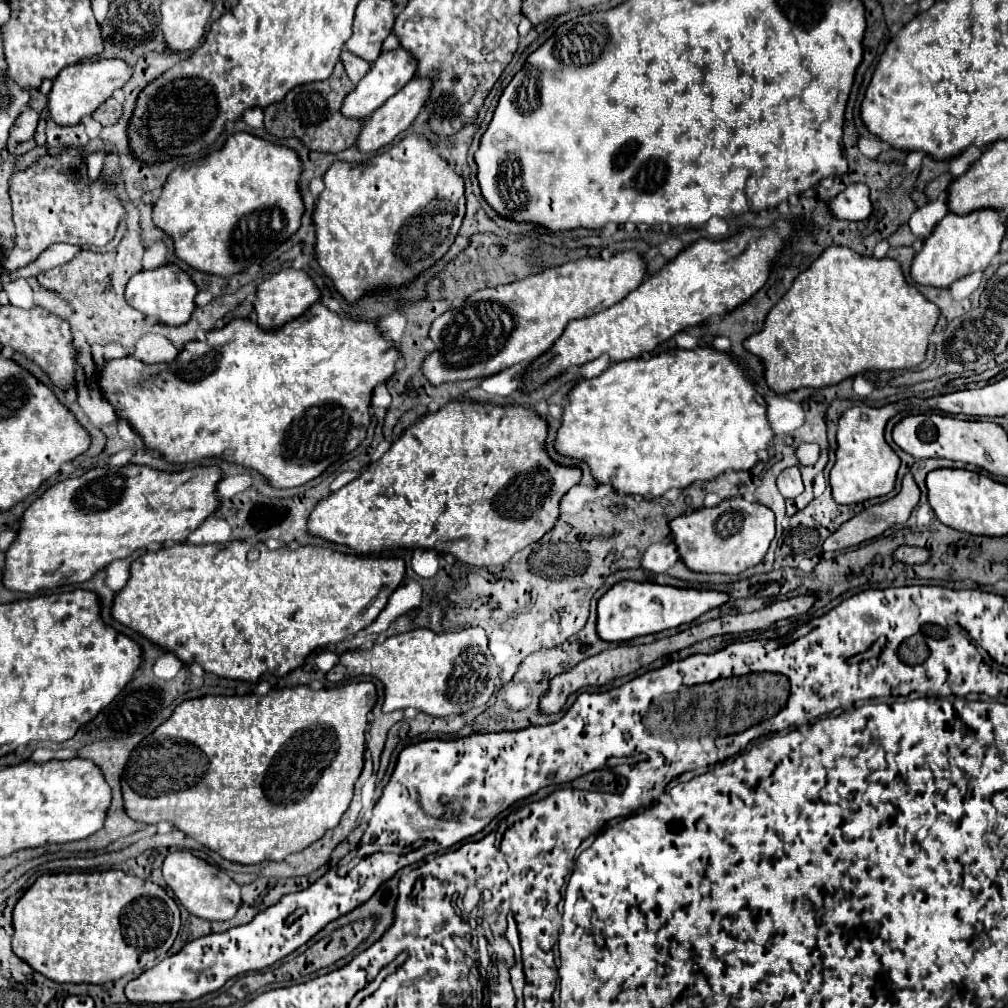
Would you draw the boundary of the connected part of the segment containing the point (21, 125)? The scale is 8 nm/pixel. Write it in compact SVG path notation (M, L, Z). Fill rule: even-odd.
M27 107L19 119L15 121L15 125L11 127L11 137L17 141L17 143L23 143L23 141L29 141L33 139L35 135L35 129L37 129L37 123L39 123L39 113L31 107Z

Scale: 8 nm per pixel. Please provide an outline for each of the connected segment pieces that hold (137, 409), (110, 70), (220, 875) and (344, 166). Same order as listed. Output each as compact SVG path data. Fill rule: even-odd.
M317 301L311 309L307 309L301 317L285 323L277 331L265 331L251 319L233 319L221 329L213 329L207 333L205 341L191 341L183 347L183 351L177 355L171 363L159 363L159 365L145 365L133 357L113 359L103 365L101 369L101 389L107 393L111 405L123 419L131 423L135 431L141 433L143 443L147 449L157 449L161 455L171 463L187 463L203 457L223 457L227 461L239 463L247 469L255 469L257 473L265 475L273 487L297 487L303 485L315 477L319 477L329 465L343 459L347 453L351 453L367 433L367 427L371 423L369 407L373 389L381 383L387 383L395 375L395 363L401 359L401 351L391 339L385 339L381 335L381 329L373 321L353 321L351 317L333 315L331 309L327 309L321 301Z
M95 59L81 61L67 69L63 69L53 81L53 89L49 93L49 111L51 119L57 125L77 125L85 115L91 115L99 105L103 105L115 89L121 89L133 75L133 65L121 59Z
M177 851L169 853L163 861L163 879L171 887L173 895L179 899L179 903L197 917L209 919L209 921L227 921L231 919L239 905L241 905L241 895L239 895L239 885L235 885L225 871L211 867L207 861L191 855L189 851Z
M411 133L407 135L405 139L401 139L397 145L393 145L391 149L387 149L385 153L373 157L371 161L365 161L365 163L347 163L347 161L335 161L329 171L325 173L325 189L323 193L319 195L319 201L317 201L317 207L315 207L315 213L313 213L313 223L315 223L315 233L317 233L317 243L315 243L315 255L317 255L317 261L319 265L323 267L323 271L333 279L335 283L335 289L349 301L349 303L355 303L361 295L369 293L369 291L375 291L383 285L405 285L409 283L411 279L415 279L423 269L431 267L435 261L439 261L447 249L453 245L455 241L455 235L461 227L461 221L465 217L465 179L461 173L457 173L437 151L435 151L435 145L423 137L421 133Z

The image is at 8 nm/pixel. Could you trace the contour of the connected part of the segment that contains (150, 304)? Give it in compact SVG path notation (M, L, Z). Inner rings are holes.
M169 263L155 267L155 269L139 271L137 275L129 279L127 289L125 289L125 297L129 305L139 309L147 317L157 317L161 323L167 323L167 325L183 325L191 319L197 307L195 295L197 295L197 287L193 279L183 269L169 265Z

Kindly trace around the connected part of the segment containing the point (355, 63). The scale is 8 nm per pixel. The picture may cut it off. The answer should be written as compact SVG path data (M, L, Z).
M343 51L341 61L343 61L345 71L347 71L347 75L349 75L349 79L351 79L353 83L359 83L359 81L367 75L367 69L371 67L367 61L363 61L363 59L355 57L355 55L353 55L353 53L349 53L349 51Z

